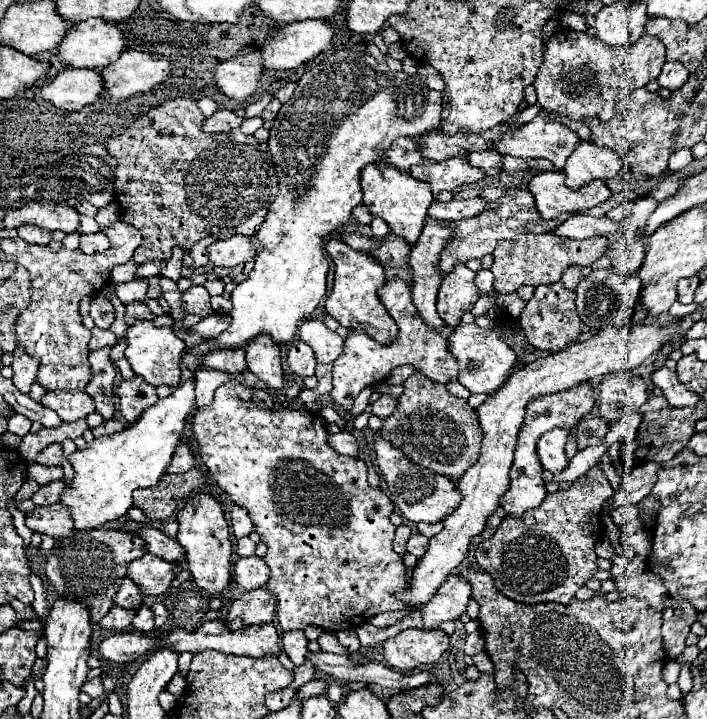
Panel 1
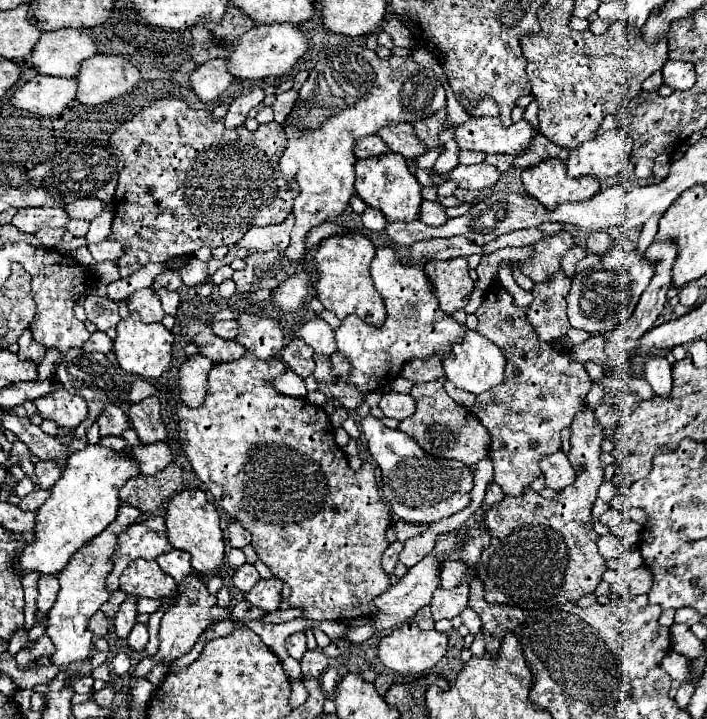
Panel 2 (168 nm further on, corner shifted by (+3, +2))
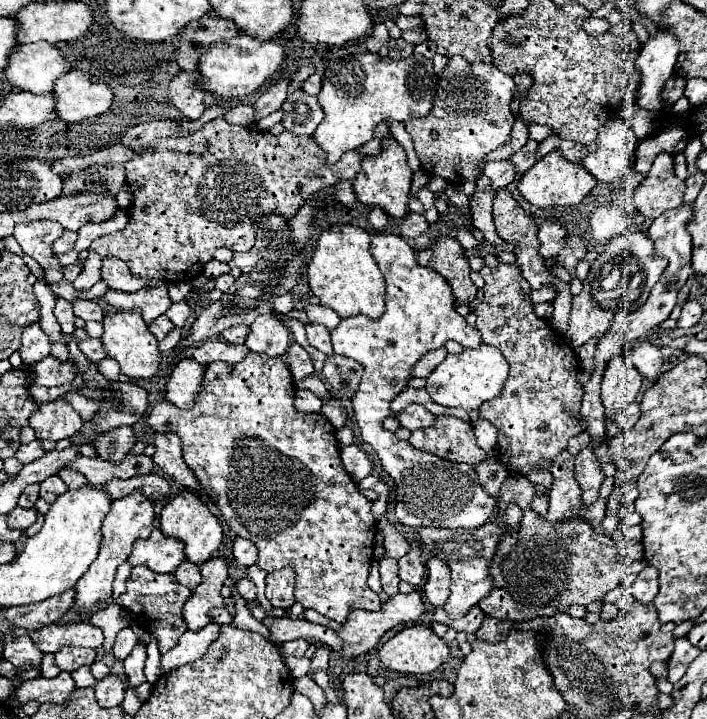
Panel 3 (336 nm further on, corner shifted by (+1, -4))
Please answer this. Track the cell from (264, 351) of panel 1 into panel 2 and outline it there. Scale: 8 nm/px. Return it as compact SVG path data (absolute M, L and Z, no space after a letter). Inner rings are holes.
M241 314L239 322L239 336L237 342L253 352L257 358L267 360L277 356L283 346L283 330L275 318L269 316L255 316L255 314Z

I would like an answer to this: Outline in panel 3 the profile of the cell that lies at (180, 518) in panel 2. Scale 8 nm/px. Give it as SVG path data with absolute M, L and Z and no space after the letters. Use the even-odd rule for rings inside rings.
M181 492L179 496L171 498L165 508L161 510L161 532L185 544L185 556L193 564L203 564L217 554L223 544L223 530L219 520L211 514L207 504L195 492Z

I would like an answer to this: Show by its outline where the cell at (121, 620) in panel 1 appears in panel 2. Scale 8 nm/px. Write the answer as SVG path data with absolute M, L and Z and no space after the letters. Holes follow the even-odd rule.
M97 612L93 618L91 618L91 624L89 624L91 632L95 636L107 636L109 632L109 620L103 616L103 612Z

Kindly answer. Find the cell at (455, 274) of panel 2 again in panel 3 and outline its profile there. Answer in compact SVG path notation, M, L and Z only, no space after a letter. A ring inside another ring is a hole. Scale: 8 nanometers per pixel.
M441 238L427 250L417 252L417 262L439 272L449 282L457 304L469 306L475 300L477 288L469 278L469 262L467 258L459 256L459 252L463 252L463 248L457 240Z

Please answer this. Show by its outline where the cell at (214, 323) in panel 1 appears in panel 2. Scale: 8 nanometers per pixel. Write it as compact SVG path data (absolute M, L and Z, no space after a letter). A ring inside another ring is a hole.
M235 320L213 322L211 330L213 330L213 334L217 334L219 338L225 338L225 340L235 340L237 338L237 322Z

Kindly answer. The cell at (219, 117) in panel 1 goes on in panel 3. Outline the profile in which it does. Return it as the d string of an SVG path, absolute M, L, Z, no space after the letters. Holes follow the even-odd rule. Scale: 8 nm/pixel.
M283 78L277 84L269 86L269 90L253 104L255 106L255 120L261 120L261 118L265 118L271 112L275 112L275 110L281 108L289 84L291 84L291 78Z

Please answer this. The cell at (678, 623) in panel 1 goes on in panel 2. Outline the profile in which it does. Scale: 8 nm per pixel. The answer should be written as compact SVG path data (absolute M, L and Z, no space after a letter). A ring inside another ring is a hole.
M647 566L633 570L627 576L627 584L629 584L633 594L647 594L651 590L651 572L647 570Z

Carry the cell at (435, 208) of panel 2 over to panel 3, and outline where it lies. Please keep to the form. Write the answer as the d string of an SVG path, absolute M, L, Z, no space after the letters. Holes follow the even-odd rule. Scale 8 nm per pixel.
M413 212L413 214L409 214L409 216L403 220L403 224L399 226L399 232L401 232L403 238L417 238L419 234L427 232L429 226L431 226L431 224L427 222L425 214Z

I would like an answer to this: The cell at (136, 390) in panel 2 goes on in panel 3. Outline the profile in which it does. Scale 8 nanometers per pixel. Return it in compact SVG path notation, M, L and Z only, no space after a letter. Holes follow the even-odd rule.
M249 352L245 356L245 360L241 360L239 364L229 364L229 362L211 362L205 370L205 380L201 386L199 396L195 398L195 406L191 410L181 410L177 406L173 406L171 402L163 400L157 402L149 414L147 420L153 426L155 432L173 432L181 438L183 444L183 460L185 464L193 470L195 478L199 480L203 492L215 502L215 506L221 510L223 520L227 522L227 526L241 538L251 540L257 550L257 566L265 572L273 572L279 568L293 568L295 570L295 600L303 606L303 608L311 608L335 622L345 622L349 618L349 614L357 608L363 610L379 610L381 608L381 598L379 594L375 594L369 586L367 586L367 576L369 576L369 568L371 568L371 560L373 560L373 542L375 542L375 534L377 534L377 522L373 516L373 500L365 498L357 484L351 480L351 476L347 474L347 470L343 468L343 462L339 458L339 446L335 440L335 428L327 422L327 418L323 414L305 414L295 410L293 406L293 392L295 392L295 384L291 380L291 372L285 366L285 362L281 358L269 358L263 354L255 354Z

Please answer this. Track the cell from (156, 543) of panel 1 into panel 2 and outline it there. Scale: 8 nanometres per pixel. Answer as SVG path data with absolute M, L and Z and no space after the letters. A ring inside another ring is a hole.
M171 550L171 552L163 554L161 558L157 558L157 564L165 570L165 574L175 578L177 582L181 582L191 572L189 554L181 552L181 550Z

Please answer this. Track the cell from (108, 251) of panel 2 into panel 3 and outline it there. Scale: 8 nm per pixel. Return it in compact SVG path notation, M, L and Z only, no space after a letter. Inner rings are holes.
M115 256L103 258L101 266L101 278L109 284L113 290L123 290L123 292L137 292L147 286L147 280L135 280L127 268L127 264Z

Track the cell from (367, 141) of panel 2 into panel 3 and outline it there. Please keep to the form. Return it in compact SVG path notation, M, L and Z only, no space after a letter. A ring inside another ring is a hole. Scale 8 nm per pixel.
M221 116L189 134L179 132L179 120L175 118L143 122L129 128L121 144L133 150L133 158L125 162L127 184L133 192L133 204L127 210L129 224L113 236L93 240L91 250L99 252L101 258L121 258L137 278L163 278L165 282L193 280L221 246L233 252L249 252L257 242L259 230L267 224L267 216L291 220L311 194L337 182L353 180L363 160L357 150L349 150L337 164L323 164L323 150L309 136L295 136L287 130L277 136L247 130L227 124Z

